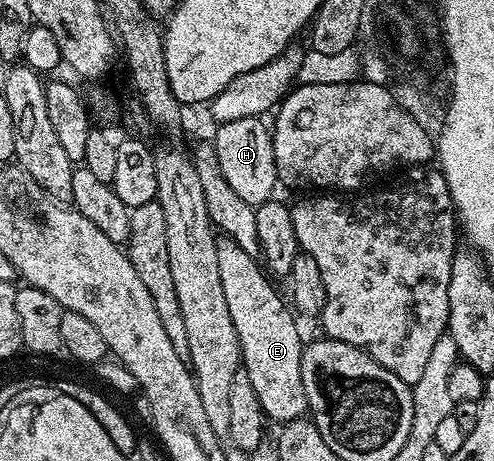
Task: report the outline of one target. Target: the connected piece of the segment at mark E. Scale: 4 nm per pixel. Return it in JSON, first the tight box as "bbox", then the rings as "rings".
{"bbox":[216,236,307,423],"rings":[[[225,236],[219,237],[216,261],[220,268],[224,300],[228,303],[228,316],[232,316],[232,324],[242,349],[240,366],[256,392],[256,400],[260,400],[262,413],[271,423],[298,421],[307,413],[307,409],[300,372],[304,337],[298,331],[299,319],[295,311],[288,305],[287,299],[285,302],[278,295],[277,288],[273,286],[275,283],[268,277],[259,259],[244,252],[240,244]]]}

